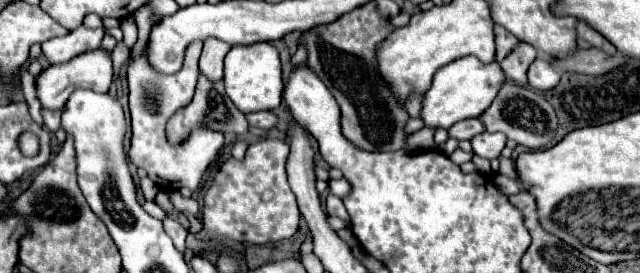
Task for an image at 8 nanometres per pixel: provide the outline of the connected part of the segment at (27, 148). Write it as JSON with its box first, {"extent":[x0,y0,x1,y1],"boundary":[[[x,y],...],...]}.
{"extent":[19,133,37,155],"boundary":[[[21,133],[21,139],[19,139],[19,147],[21,147],[21,153],[23,155],[37,155],[37,137],[31,135],[31,133]]]}

